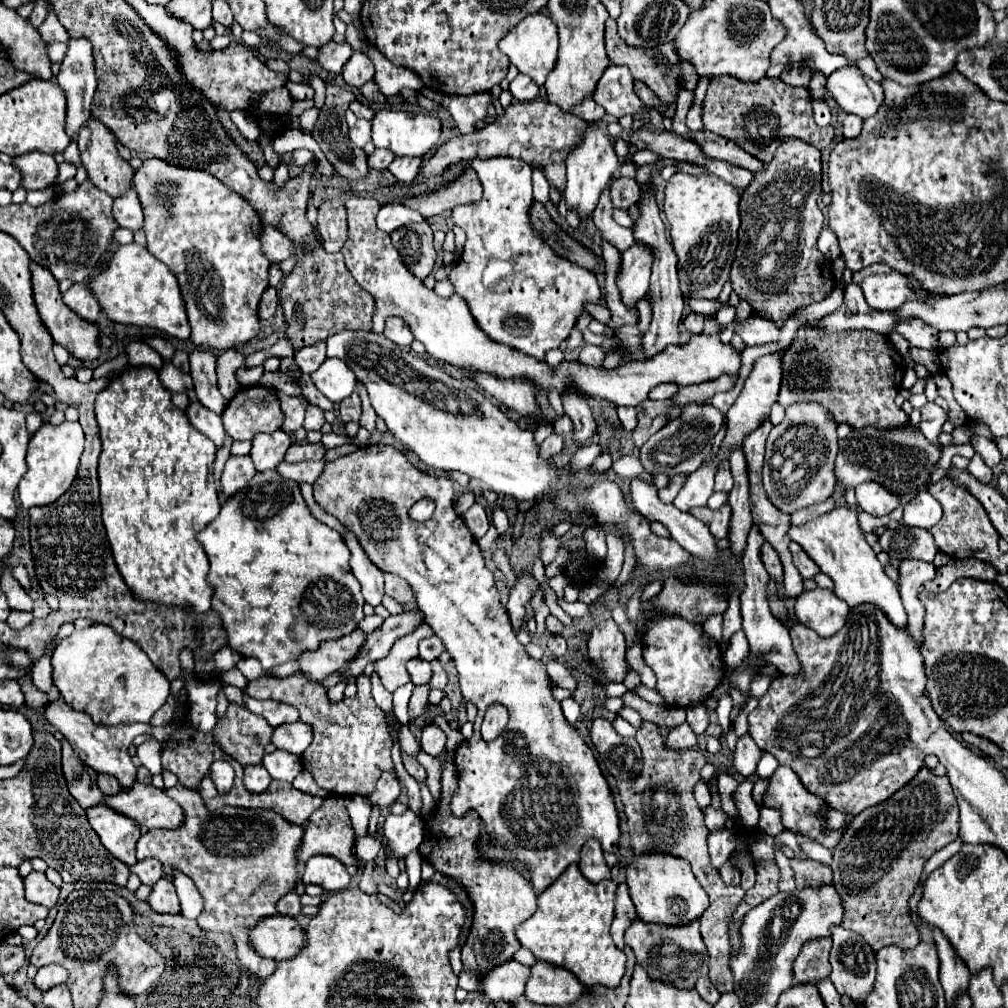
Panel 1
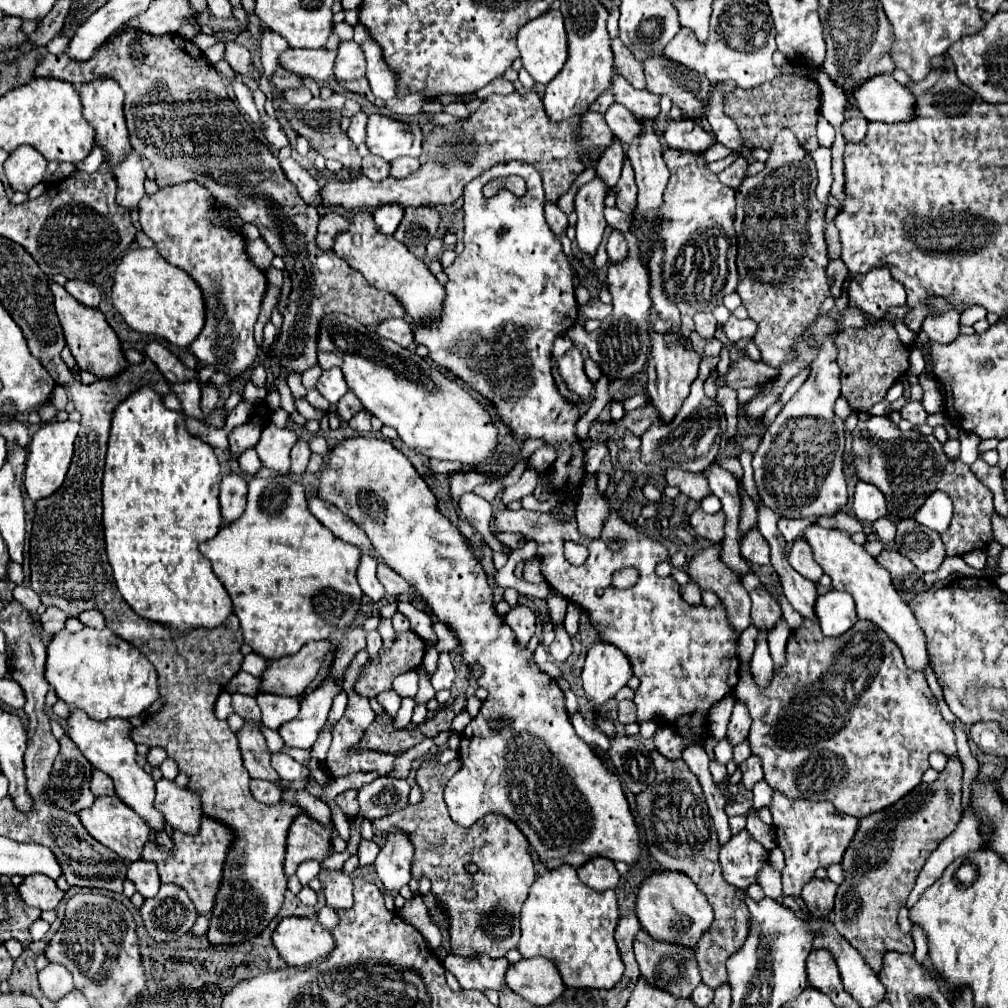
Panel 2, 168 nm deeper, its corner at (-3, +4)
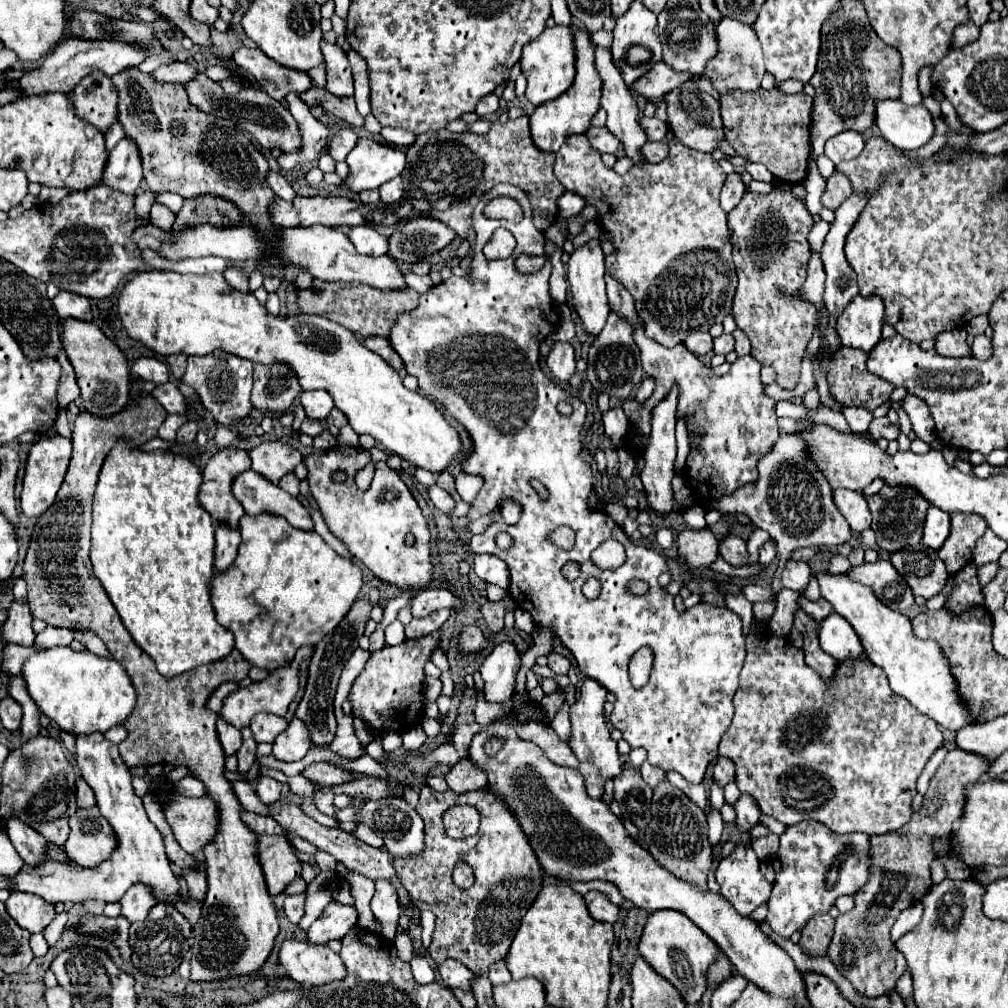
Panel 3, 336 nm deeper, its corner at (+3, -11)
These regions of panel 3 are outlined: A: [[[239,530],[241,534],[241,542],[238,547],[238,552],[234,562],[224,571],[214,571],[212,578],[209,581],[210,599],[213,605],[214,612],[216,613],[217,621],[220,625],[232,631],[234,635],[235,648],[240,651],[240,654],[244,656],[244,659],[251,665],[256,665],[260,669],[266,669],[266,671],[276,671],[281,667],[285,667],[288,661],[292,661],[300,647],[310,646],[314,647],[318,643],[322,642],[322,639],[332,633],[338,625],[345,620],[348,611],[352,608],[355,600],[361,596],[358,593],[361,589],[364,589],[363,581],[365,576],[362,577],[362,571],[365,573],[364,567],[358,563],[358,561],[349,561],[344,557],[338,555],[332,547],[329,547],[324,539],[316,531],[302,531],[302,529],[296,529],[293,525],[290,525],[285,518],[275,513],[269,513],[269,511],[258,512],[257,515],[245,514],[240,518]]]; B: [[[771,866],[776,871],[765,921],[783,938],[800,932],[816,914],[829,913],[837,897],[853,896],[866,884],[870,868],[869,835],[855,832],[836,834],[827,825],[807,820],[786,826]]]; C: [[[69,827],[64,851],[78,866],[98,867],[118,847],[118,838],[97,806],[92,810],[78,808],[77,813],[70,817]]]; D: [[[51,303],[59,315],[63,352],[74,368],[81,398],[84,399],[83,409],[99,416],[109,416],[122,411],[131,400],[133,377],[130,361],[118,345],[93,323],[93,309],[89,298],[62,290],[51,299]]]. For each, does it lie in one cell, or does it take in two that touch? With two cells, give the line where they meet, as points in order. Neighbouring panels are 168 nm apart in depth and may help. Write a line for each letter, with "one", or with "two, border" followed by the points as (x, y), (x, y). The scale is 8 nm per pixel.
A: one
B: one
C: one
D: two, border (92, 322), (67, 317), (60, 324)

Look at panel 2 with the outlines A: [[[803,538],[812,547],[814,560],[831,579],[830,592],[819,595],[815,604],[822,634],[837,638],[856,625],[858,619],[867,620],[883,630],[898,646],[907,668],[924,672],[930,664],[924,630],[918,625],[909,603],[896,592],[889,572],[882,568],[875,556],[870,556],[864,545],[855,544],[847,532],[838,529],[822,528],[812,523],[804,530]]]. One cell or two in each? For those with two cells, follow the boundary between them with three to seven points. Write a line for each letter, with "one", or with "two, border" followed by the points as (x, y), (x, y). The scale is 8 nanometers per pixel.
A: two, border (831, 589), (844, 591), (851, 596), (858, 618)

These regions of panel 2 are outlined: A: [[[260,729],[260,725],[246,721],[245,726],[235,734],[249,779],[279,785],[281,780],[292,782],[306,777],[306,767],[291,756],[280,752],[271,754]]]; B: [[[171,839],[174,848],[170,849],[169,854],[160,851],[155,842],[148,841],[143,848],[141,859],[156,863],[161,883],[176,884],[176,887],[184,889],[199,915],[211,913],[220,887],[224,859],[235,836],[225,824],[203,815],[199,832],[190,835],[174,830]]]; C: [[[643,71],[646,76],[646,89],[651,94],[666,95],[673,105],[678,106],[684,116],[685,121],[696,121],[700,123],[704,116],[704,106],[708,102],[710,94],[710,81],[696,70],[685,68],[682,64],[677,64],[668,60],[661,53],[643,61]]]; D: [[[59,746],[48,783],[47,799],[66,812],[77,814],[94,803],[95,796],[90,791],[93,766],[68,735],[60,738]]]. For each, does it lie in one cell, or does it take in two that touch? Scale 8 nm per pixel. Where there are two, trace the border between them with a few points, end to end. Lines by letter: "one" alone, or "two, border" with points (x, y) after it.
A: two, border (271, 754), (270, 765), (281, 779)
B: one
C: one
D: one

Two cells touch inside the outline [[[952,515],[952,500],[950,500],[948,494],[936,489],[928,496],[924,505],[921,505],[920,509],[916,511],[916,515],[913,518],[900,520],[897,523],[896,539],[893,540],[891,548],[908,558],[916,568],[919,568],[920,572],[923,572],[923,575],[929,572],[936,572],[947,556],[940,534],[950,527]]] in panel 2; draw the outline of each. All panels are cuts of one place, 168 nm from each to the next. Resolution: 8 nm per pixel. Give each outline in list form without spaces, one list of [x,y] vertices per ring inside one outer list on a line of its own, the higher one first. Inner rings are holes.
[[[941,490],[934,491],[924,505],[916,511],[913,519],[930,530],[935,530],[939,534],[948,530],[953,515],[953,502],[948,494]]]
[[[913,518],[897,523],[896,539],[891,548],[908,558],[923,575],[936,572],[947,556],[940,534]]]

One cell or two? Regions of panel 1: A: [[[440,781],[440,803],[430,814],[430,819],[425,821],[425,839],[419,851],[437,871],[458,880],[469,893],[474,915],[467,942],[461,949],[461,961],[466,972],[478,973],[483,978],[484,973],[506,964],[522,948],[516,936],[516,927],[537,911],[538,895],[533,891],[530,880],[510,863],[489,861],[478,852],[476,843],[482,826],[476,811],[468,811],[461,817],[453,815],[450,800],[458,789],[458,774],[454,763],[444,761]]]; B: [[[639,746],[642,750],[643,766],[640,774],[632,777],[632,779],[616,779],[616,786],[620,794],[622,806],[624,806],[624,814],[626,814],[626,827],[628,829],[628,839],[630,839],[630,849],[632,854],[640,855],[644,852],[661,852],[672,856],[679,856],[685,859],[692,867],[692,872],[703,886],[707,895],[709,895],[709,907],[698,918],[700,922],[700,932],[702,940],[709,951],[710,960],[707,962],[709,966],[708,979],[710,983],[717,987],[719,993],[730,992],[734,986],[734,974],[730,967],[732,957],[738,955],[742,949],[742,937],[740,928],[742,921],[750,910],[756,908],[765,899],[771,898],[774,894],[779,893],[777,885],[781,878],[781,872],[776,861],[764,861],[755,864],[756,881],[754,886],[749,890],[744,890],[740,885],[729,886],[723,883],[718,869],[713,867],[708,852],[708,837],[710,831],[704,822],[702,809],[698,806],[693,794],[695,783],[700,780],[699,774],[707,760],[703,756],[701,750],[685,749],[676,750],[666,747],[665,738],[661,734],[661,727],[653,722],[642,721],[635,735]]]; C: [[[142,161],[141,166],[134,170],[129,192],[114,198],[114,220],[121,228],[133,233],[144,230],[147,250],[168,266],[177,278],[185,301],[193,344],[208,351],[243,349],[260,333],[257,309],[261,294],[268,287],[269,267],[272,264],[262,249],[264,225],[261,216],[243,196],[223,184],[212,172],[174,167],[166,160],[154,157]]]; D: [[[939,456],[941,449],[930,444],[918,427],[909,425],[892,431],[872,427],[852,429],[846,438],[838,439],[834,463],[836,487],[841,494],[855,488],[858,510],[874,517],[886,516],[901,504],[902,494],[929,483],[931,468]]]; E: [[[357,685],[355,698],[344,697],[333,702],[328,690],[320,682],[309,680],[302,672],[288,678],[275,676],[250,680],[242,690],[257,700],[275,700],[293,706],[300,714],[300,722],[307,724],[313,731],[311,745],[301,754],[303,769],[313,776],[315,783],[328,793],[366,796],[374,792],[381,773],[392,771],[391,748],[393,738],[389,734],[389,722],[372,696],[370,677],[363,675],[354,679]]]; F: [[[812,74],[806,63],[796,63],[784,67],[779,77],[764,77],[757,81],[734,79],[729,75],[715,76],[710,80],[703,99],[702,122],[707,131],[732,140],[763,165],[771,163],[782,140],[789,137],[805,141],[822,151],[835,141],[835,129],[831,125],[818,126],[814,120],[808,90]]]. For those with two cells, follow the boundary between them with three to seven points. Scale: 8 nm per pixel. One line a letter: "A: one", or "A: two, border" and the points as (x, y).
A: one
B: two, border (746, 890), (729, 916), (727, 924), (729, 953), (732, 956)
C: two, border (132, 186), (136, 191), (143, 215), (142, 229)
D: two, border (854, 487), (859, 482), (873, 480), (885, 488), (901, 494)
E: one
F: two, border (777, 77), (789, 85), (807, 88)

